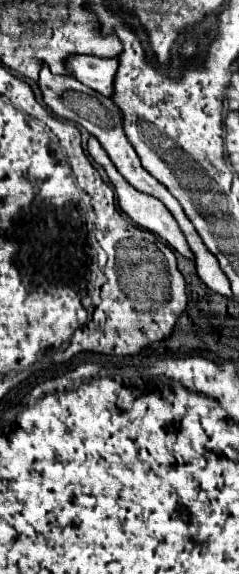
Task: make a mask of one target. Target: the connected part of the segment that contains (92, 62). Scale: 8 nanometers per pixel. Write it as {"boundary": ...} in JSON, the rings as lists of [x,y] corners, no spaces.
{"boundary":[[[71,56],[67,60],[73,76],[85,86],[97,90],[103,96],[113,94],[113,74],[117,72],[117,58],[95,58],[95,56]]]}

